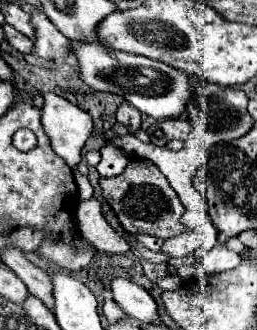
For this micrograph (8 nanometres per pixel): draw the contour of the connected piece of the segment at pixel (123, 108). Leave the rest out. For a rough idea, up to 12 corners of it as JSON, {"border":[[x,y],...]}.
{"border":[[123,102],[117,110],[117,122],[135,134],[141,126],[141,114]]}

